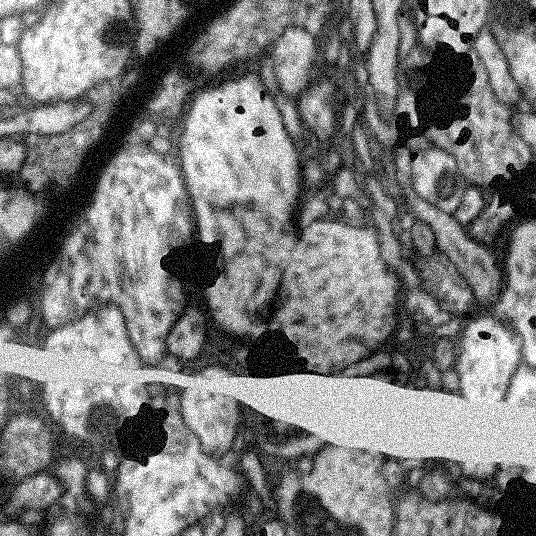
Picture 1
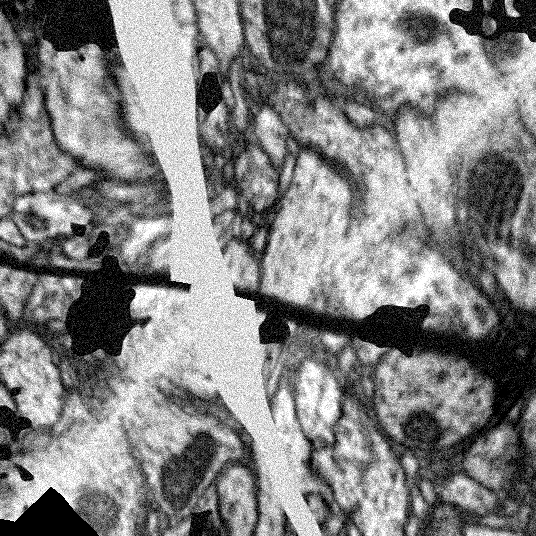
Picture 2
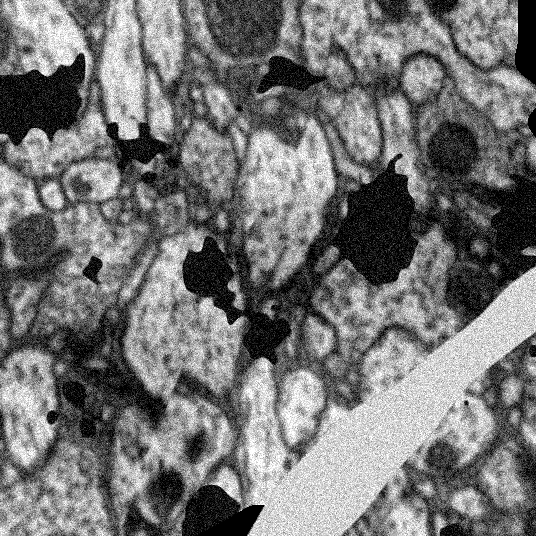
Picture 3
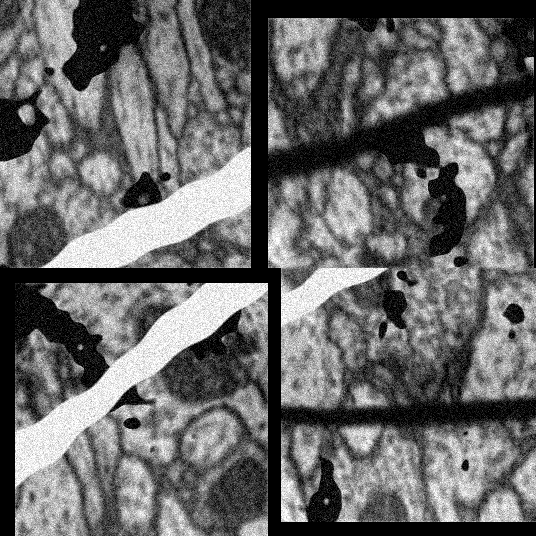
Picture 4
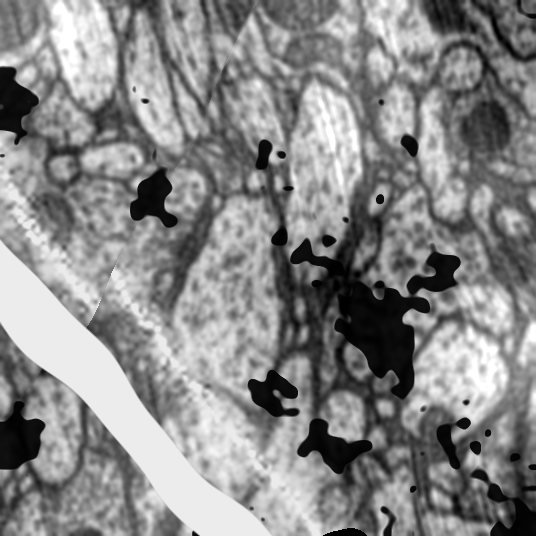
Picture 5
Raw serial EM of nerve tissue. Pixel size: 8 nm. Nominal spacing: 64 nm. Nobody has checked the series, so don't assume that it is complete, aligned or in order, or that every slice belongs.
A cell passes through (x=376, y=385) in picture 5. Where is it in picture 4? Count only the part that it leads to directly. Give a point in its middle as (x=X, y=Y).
(x=384, y=171)

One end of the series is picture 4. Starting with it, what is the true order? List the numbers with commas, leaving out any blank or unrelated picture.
4, 5, 3, 2, 1

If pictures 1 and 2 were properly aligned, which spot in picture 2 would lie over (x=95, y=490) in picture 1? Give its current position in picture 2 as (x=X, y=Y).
(x=422, y=491)

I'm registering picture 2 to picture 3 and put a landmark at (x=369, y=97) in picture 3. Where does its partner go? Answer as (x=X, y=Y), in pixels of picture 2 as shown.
(x=398, y=144)

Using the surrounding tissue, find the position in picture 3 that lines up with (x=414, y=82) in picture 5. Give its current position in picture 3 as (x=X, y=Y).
(x=379, y=95)

